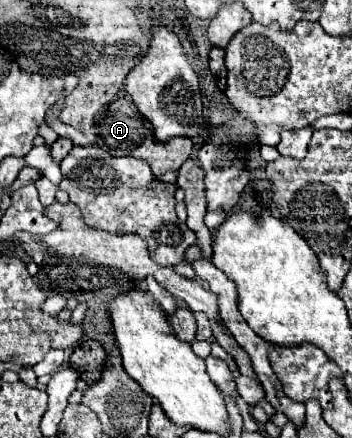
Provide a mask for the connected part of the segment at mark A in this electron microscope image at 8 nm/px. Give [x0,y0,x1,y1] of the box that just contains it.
[95,98,193,176]

